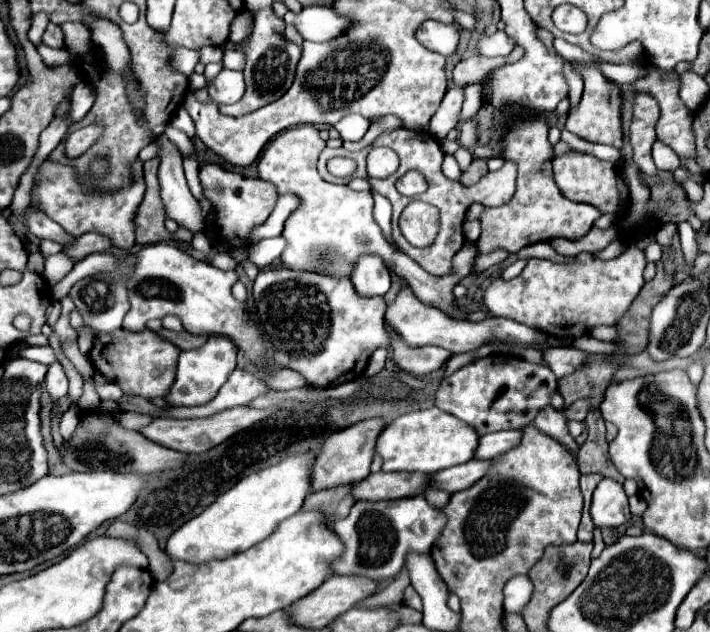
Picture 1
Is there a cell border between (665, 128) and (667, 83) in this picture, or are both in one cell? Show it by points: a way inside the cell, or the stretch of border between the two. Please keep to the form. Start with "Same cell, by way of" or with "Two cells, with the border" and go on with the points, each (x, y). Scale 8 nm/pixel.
Same cell, by way of (663, 128), (663, 121)

